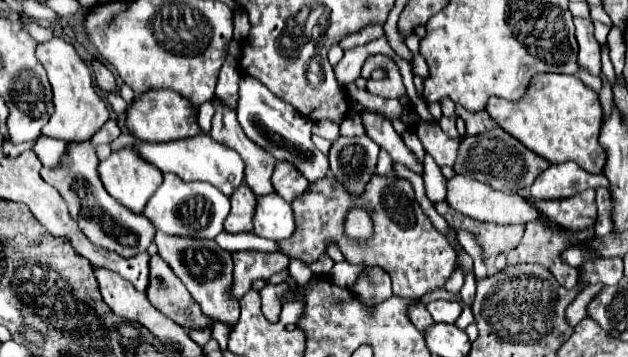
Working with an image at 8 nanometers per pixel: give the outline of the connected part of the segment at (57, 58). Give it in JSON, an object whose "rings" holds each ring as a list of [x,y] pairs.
{"rings":[[[52,38],[44,44],[38,44],[36,58],[46,68],[52,90],[54,90],[54,114],[50,122],[42,128],[44,136],[58,138],[64,142],[88,142],[108,120],[108,108],[104,100],[92,88],[92,76],[88,66],[80,60],[74,46],[62,38]]]}

